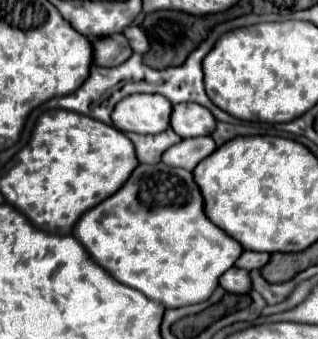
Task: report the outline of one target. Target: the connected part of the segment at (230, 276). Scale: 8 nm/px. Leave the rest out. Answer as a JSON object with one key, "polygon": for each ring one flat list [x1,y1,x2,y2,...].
{"polygon":[[229,268,219,282,227,292,231,294,247,294,251,290,251,278,247,270,241,268]]}

